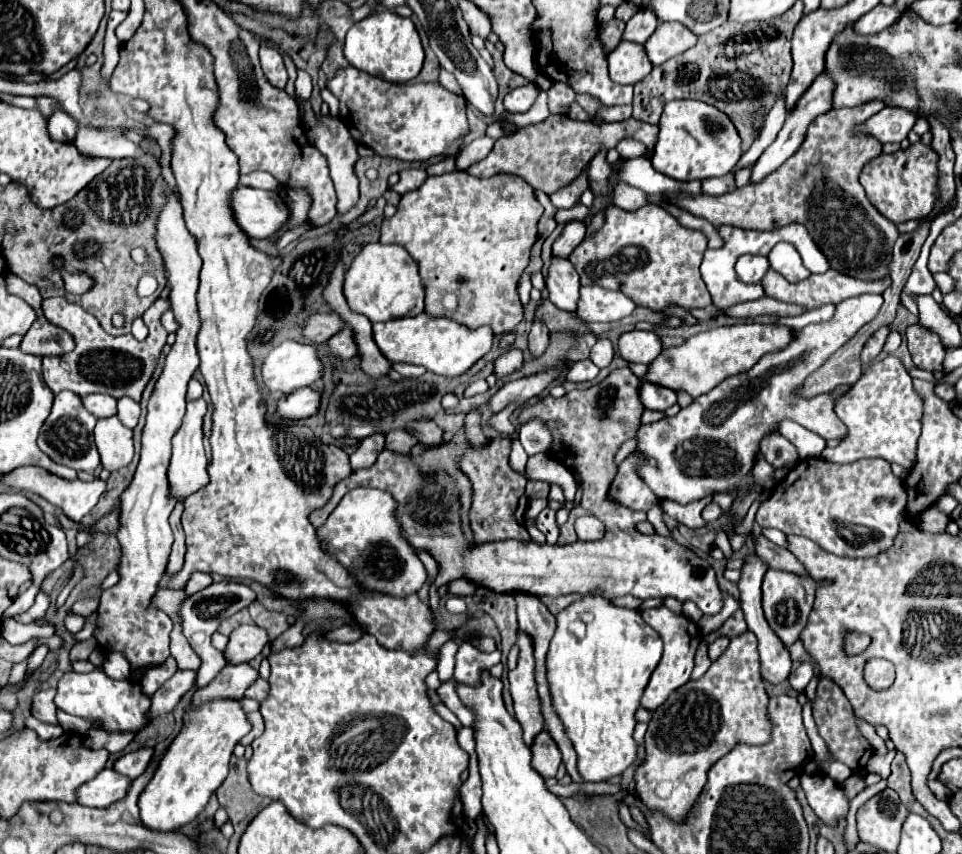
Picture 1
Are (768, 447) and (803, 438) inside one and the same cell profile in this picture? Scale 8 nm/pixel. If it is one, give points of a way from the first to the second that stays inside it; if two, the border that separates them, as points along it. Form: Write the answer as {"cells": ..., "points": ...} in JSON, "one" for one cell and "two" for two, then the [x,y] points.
{"cells":"two","points":[[778,433],[783,435],[785,439],[788,439],[797,448],[797,453],[799,454],[800,460]]}

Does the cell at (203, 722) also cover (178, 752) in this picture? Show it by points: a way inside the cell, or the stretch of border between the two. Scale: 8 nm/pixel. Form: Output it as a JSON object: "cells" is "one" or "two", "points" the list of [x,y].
{"cells":"one","points":[[186,756]]}

